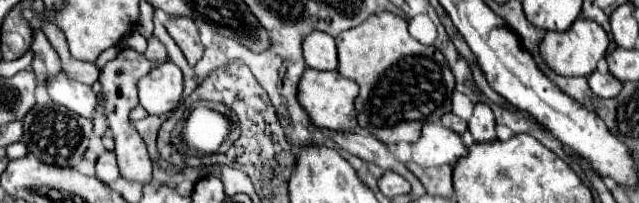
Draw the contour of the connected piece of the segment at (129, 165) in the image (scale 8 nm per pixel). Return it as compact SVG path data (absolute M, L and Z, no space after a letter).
M150 35L148 39L148 47L144 53L138 53L136 49L132 47L124 47L116 59L108 61L102 69L100 69L100 85L102 85L102 91L100 91L100 97L102 97L102 107L104 107L104 115L106 115L106 121L108 121L108 127L112 131L112 137L114 137L114 143L116 143L116 159L118 159L118 167L120 167L120 173L124 179L128 181L138 181L138 183L148 183L152 181L152 167L150 167L150 157L148 157L148 151L146 151L146 145L140 137L140 133L134 129L132 121L130 121L130 111L138 105L138 81L148 75L154 67L160 67L162 63L168 61L168 53L166 53L166 47L160 43L160 39L156 35Z

